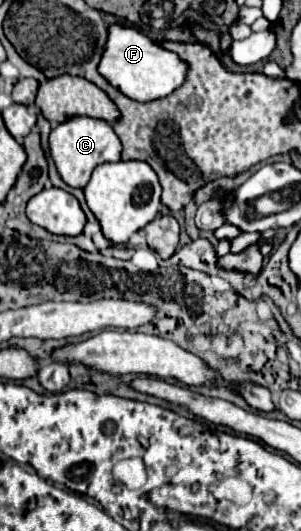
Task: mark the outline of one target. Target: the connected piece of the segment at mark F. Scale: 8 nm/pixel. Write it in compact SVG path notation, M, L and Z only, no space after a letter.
M108 24L108 38L104 44L102 58L98 62L98 72L124 96L136 102L152 102L166 98L186 82L188 70L188 62L184 62L176 52L152 42L140 30L124 24Z

